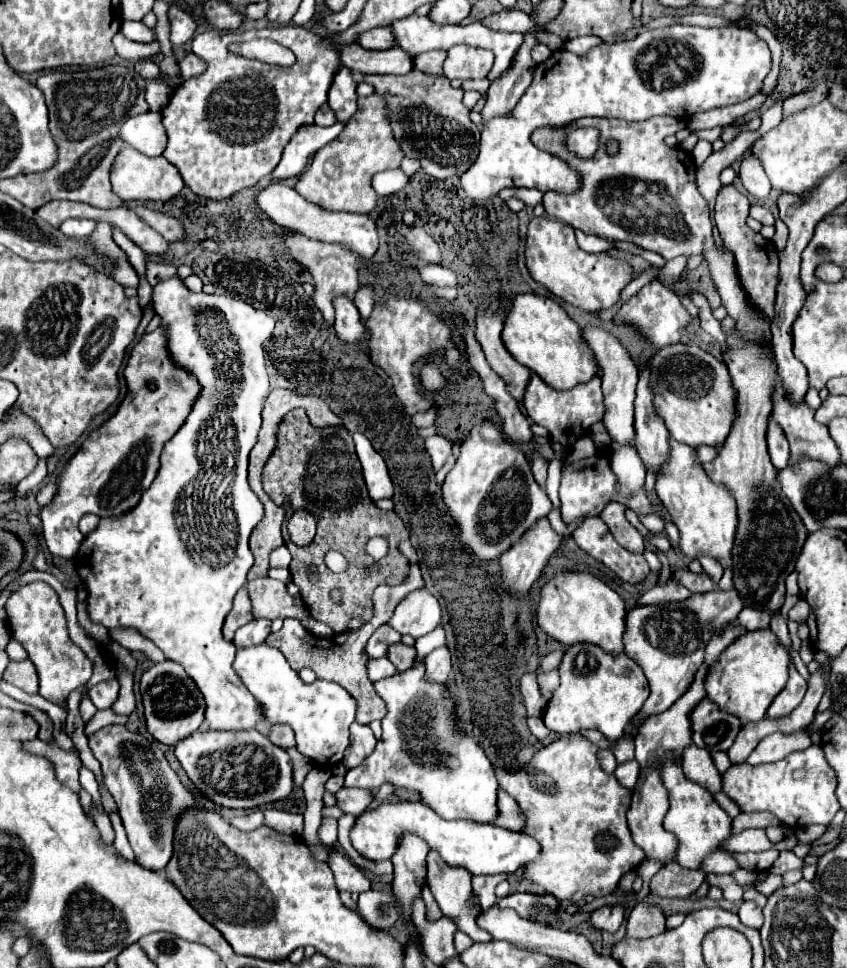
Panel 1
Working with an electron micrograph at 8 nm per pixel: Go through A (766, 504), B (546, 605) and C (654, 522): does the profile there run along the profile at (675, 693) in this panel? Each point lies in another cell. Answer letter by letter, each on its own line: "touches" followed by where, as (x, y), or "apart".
A: touches (739, 596)
B: touches (624, 630)
C: apart

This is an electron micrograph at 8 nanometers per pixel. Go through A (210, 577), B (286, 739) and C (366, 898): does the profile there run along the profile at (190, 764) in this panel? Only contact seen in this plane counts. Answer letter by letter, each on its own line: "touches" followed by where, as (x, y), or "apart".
A: touches (228, 730)
B: touches (273, 742)
C: apart

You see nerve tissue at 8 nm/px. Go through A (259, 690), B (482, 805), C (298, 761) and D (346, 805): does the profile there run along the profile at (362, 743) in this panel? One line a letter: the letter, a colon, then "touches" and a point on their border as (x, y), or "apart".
A: touches (348, 740)
B: touches (365, 758)
C: apart
D: apart

